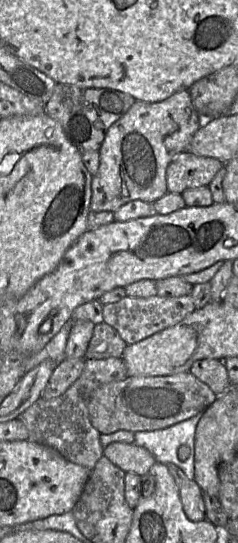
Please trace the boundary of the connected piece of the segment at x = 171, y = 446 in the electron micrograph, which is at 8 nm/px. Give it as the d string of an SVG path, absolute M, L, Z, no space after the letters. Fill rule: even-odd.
M198 413L168 428L134 432L134 443L146 448L158 463L175 464L188 479L194 480L194 440L196 427L202 414ZM181 446L187 446L190 450L189 457L185 460L180 460L178 457Z

